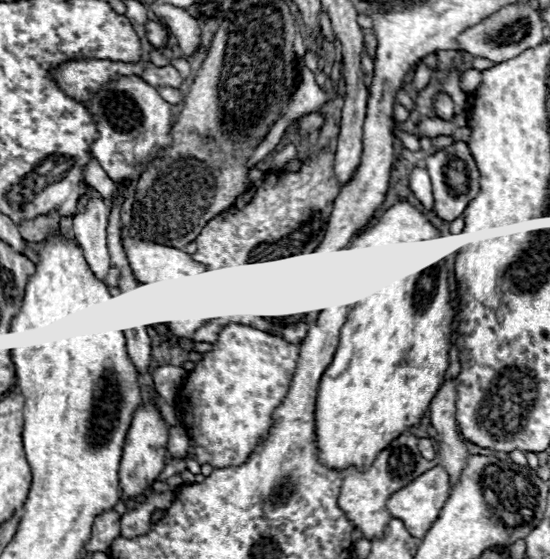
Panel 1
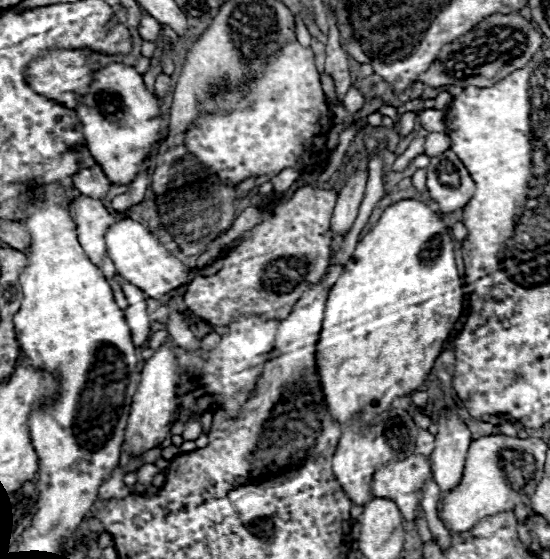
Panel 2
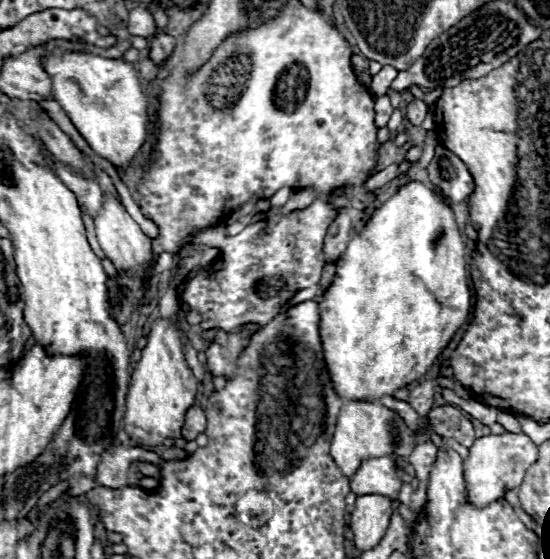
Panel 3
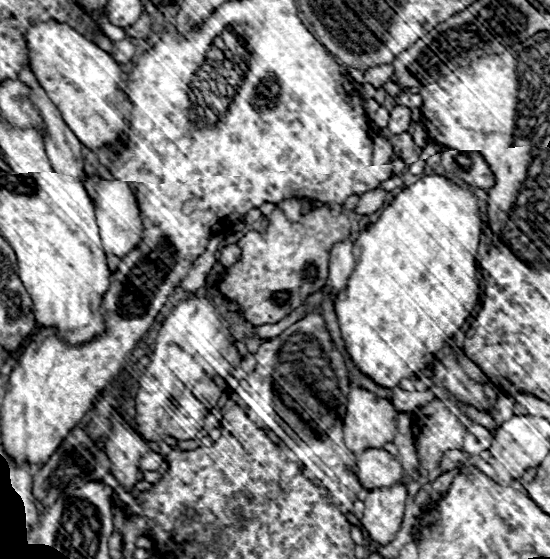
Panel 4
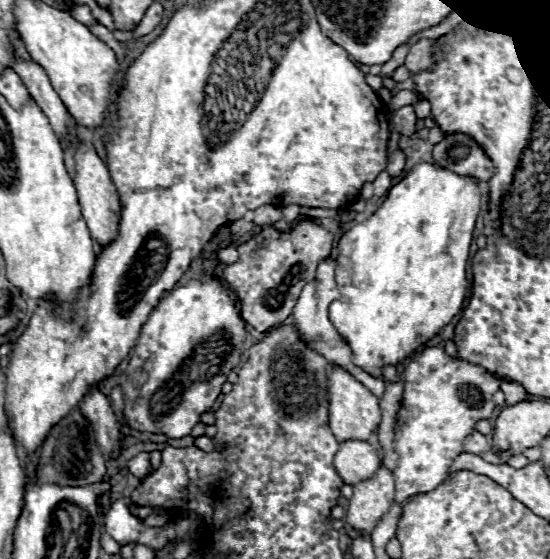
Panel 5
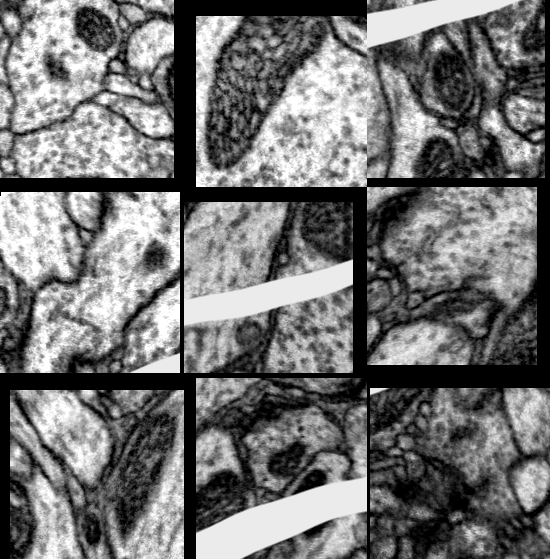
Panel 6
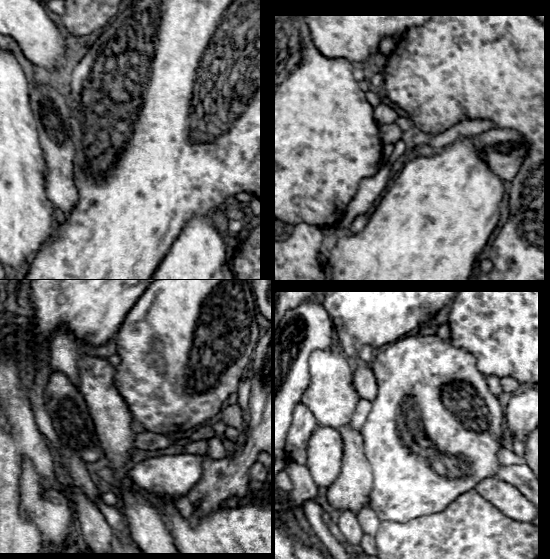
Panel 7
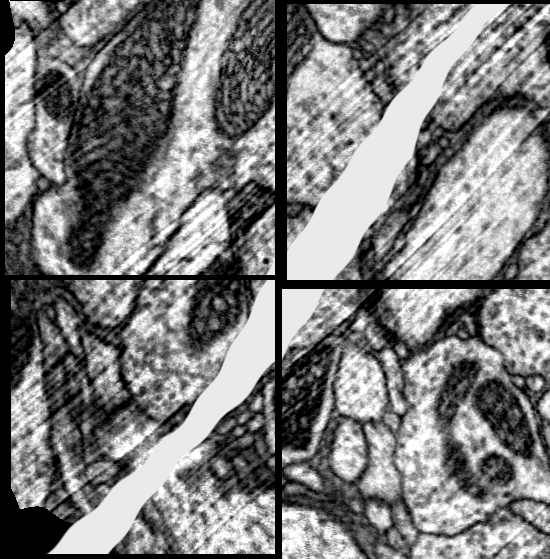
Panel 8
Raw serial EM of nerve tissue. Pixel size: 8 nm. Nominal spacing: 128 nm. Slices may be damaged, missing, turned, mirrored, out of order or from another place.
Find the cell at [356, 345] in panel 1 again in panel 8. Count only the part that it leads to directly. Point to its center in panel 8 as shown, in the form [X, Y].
[456, 249]

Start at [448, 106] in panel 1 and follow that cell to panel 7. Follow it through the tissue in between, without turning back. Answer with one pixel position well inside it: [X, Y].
[390, 133]

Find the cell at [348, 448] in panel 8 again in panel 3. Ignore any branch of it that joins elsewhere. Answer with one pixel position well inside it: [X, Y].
[376, 476]

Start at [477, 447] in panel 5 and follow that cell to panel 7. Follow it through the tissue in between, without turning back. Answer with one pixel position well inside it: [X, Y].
[522, 476]

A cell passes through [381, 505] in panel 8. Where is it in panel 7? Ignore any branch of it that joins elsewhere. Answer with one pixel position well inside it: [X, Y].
[348, 523]

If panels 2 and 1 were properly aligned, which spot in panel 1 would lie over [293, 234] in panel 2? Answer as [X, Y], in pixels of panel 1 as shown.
[284, 223]

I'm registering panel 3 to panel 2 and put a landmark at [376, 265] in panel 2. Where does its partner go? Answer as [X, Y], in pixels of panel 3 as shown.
[377, 263]

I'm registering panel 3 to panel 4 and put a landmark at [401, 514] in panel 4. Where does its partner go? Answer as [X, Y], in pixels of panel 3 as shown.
[384, 513]

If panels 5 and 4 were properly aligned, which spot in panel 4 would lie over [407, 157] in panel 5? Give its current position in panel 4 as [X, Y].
[396, 157]

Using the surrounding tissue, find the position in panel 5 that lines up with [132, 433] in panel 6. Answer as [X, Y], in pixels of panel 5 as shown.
[123, 56]

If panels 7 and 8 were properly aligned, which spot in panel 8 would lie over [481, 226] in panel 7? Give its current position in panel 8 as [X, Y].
[510, 230]

